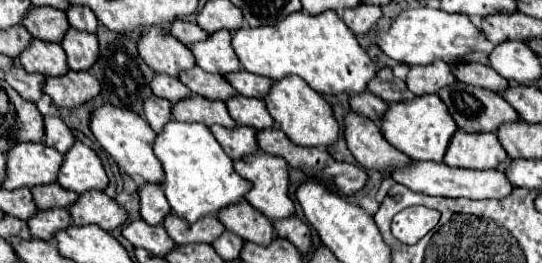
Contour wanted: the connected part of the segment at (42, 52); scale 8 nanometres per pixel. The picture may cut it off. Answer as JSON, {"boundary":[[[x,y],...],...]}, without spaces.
{"boundary":[[[32,38],[28,48],[24,48],[18,56],[20,64],[28,72],[40,72],[42,76],[60,76],[68,72],[66,56],[60,44],[42,42]]]}

